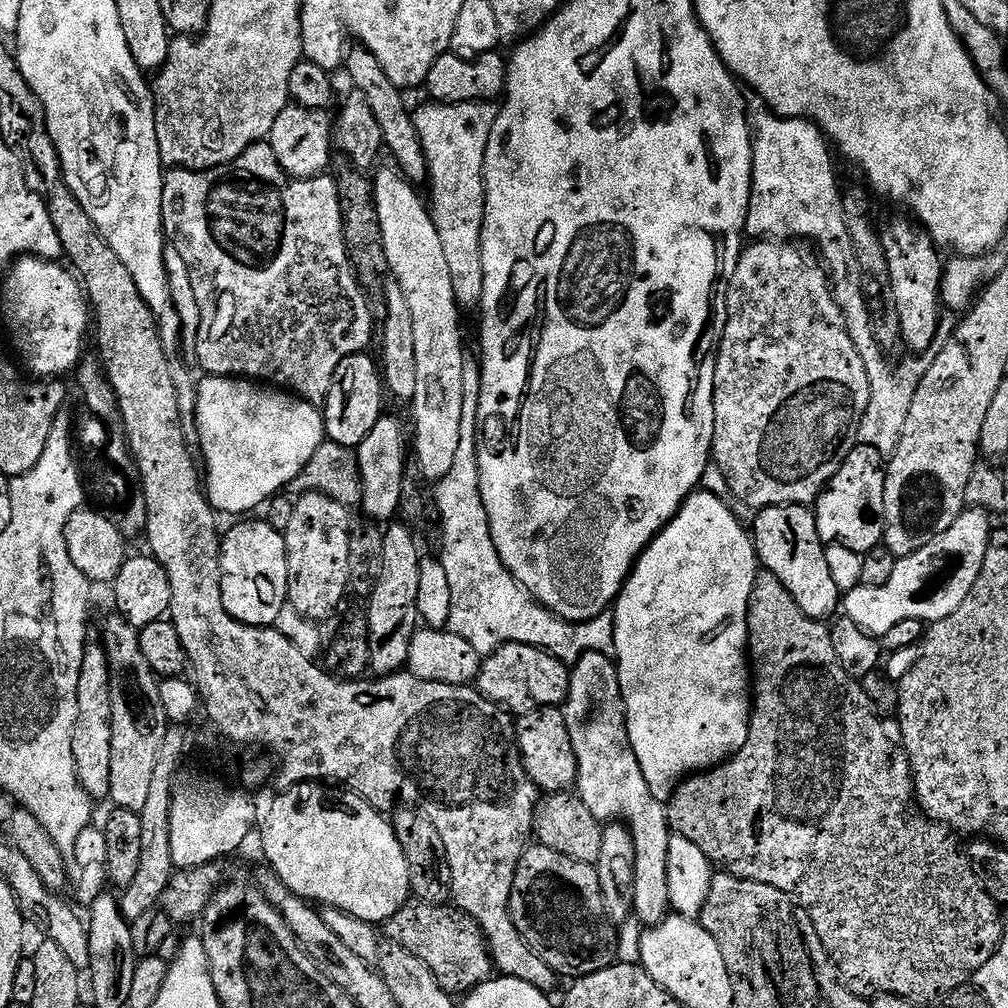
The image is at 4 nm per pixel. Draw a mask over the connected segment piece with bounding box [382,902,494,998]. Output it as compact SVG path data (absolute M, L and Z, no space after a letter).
M409 902L403 904L383 925L383 935L391 943L410 950L438 978L438 986L453 998L463 997L493 975L492 956L488 950L487 938L478 922L455 906Z

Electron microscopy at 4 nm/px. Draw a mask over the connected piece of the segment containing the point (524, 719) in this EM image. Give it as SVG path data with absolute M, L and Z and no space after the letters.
M559 707L536 708L515 721L520 763L540 790L551 794L569 791L576 783L576 755L570 742L563 711Z

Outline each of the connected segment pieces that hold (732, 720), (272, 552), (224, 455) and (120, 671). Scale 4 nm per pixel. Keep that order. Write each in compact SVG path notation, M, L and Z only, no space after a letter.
M697 490L684 501L676 517L649 542L644 553L632 567L632 574L614 601L613 622L616 650L614 663L620 679L620 693L624 699L625 714L628 719L628 741L638 758L642 778L650 786L650 794L662 802L667 802L681 781L695 773L706 772L732 759L746 744L749 720L752 716L753 693L750 691L750 653L748 650L748 599L754 590L758 575L758 557L754 551L754 540L740 520L712 492Z
M263 519L252 520L223 537L220 545L222 602L239 624L267 628L283 617L288 604L288 559L283 532L274 530Z
M205 375L203 379L204 381L202 379L199 381L196 389L194 421L196 420L196 436L200 439L200 452L204 455L204 468L208 471L208 484L206 480L208 503L212 505L217 513L223 514L223 512L229 512L232 516L240 516L243 512L254 511L259 504L260 507L267 505L268 501L271 500L273 496L285 491L284 487L286 487L291 480L293 483L293 481L299 477L300 472L306 466L306 462L310 462L314 450L318 450L318 446L325 443L324 414L315 403L309 402L303 398L297 398L295 395L289 394L284 390L269 390L264 386L253 386L251 383L245 382L240 378Z
M119 614L104 624L102 643L110 666L110 698L112 699L112 753L110 754L110 800L117 808L139 812L146 806L150 791L150 777L162 750L162 738L166 738L170 721L160 701L160 680L156 672L150 670L150 662L142 655L140 633L134 626L127 624Z

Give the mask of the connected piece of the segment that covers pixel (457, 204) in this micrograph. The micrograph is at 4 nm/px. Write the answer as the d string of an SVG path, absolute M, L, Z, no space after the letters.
M432 102L425 108L415 109L416 133L422 142L422 150L426 154L428 163L428 180L432 184L432 204L430 213L436 224L438 234L442 238L442 250L448 252L448 265L452 275L452 285L456 302L461 309L479 309L482 298L484 275L482 274L482 254L480 253L480 239L484 225L484 159L486 146L490 142L492 127L496 124L498 115L497 105L476 104L477 102Z

